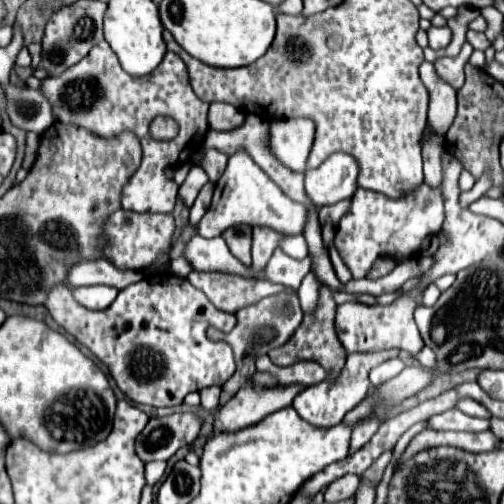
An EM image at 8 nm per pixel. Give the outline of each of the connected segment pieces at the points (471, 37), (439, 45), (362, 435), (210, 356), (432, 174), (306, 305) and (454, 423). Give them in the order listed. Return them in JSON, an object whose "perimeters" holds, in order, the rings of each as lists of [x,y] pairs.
{"perimeters":[[[[469,29],[466,39],[472,45],[474,50],[486,51],[486,49],[490,47],[490,41],[486,39],[486,35],[484,35],[483,32]]],[[[430,27],[428,39],[430,39],[432,49],[446,49],[448,43],[452,41],[452,31],[450,27]]],[[[370,417],[370,419],[362,421],[360,425],[356,425],[352,431],[352,439],[350,439],[350,455],[356,453],[358,449],[362,449],[370,441],[370,437],[376,433],[378,427],[380,427],[378,417]]],[[[172,273],[150,275],[134,285],[128,285],[124,291],[118,293],[116,301],[104,311],[84,309],[80,303],[74,301],[72,291],[68,287],[56,285],[48,293],[46,309],[62,329],[66,329],[72,337],[76,337],[78,343],[88,347],[108,367],[118,389],[134,403],[152,407],[176,407],[192,391],[200,391],[212,385],[222,387],[236,371],[234,353],[230,345],[226,341],[212,341],[206,335],[210,327],[222,333],[230,333],[232,327],[236,325],[236,317],[232,313],[214,309],[214,305],[210,305],[210,301],[204,297],[202,291],[192,287],[188,279],[176,277]]],[[[432,133],[426,137],[422,145],[424,155],[424,181],[430,187],[438,187],[442,181],[442,151],[444,151],[444,137]]],[[[310,271],[304,277],[304,281],[302,281],[300,289],[298,289],[298,299],[300,299],[302,313],[314,313],[318,297],[320,297],[320,287],[322,287],[322,281],[318,281],[316,273]]],[[[458,409],[444,411],[440,415],[434,415],[426,421],[426,427],[430,429],[442,429],[442,431],[470,431],[470,433],[480,433],[490,429],[490,419],[478,419],[478,417],[468,417],[466,413]]]]}

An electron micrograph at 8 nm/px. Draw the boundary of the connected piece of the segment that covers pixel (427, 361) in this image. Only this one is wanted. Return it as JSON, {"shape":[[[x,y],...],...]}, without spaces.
{"shape":[[[422,347],[422,351],[418,353],[418,355],[414,355],[414,359],[420,363],[420,365],[424,365],[424,367],[434,367],[434,361],[436,361],[436,357],[434,357],[434,351],[430,349],[430,347]]]}

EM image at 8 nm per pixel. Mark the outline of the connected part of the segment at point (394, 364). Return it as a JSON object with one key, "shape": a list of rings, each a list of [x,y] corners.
{"shape":[[[402,359],[384,361],[384,363],[376,365],[376,367],[370,371],[370,381],[372,381],[372,385],[380,385],[380,383],[396,377],[402,369],[404,369],[404,361],[402,361]]]}

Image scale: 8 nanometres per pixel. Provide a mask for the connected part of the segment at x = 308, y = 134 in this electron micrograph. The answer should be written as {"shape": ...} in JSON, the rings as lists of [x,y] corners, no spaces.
{"shape":[[[308,117],[286,119],[270,125],[270,147],[292,171],[306,171],[310,145],[314,143],[314,121]]]}

